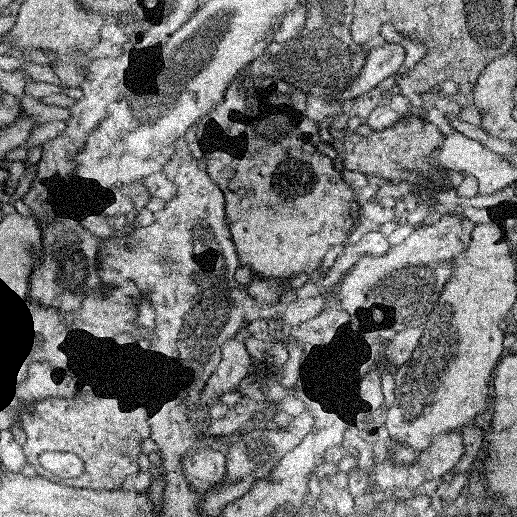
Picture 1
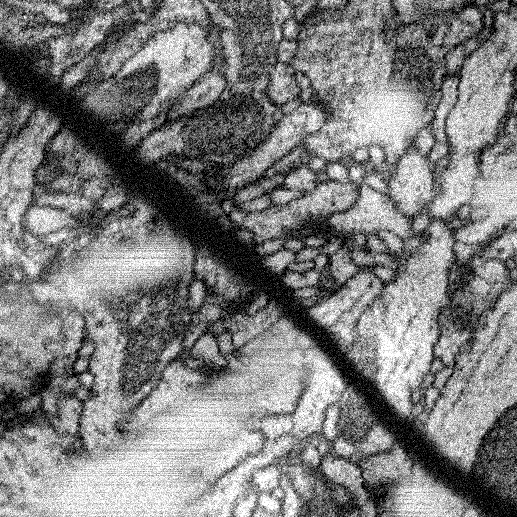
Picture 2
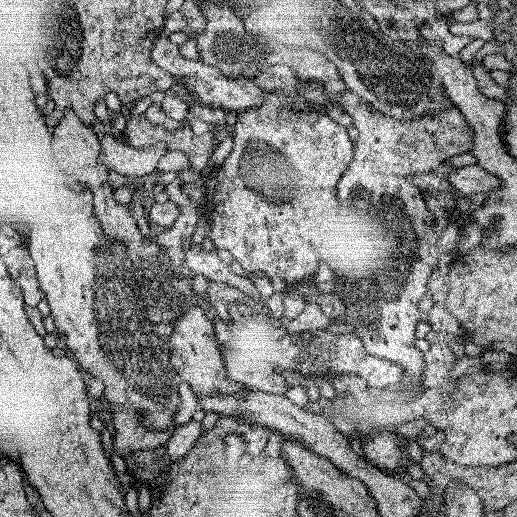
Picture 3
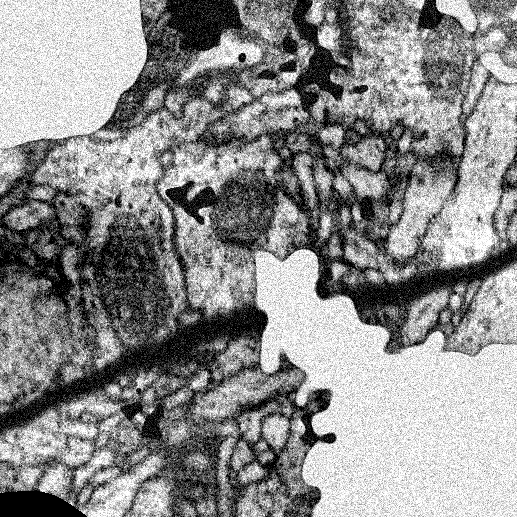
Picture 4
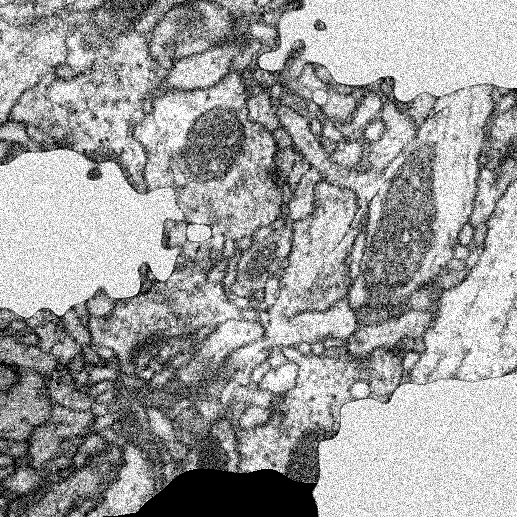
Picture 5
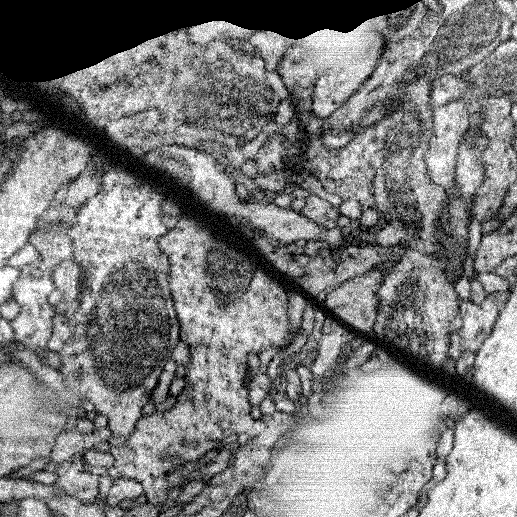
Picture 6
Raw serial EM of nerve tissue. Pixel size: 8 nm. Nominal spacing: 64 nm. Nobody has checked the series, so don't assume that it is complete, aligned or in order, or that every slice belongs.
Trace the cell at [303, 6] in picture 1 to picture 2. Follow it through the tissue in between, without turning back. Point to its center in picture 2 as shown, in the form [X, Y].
[208, 90]

